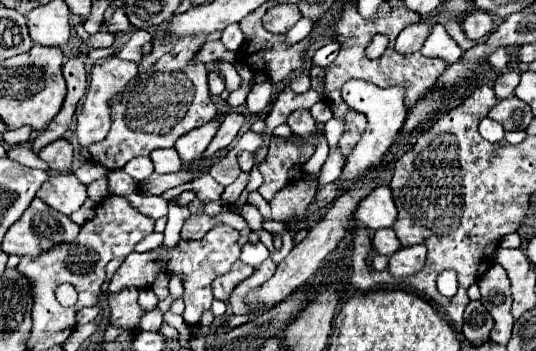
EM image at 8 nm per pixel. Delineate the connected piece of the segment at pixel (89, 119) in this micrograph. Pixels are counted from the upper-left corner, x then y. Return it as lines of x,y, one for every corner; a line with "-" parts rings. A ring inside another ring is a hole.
109,58
109,60
99,60
91,68
91,82
89,90
83,102
83,108
77,116
77,138
81,146
91,146
97,142
105,140
105,134
109,134
111,128
111,102
117,94
125,90
125,86
137,76
137,64
135,62
125,62
119,58

